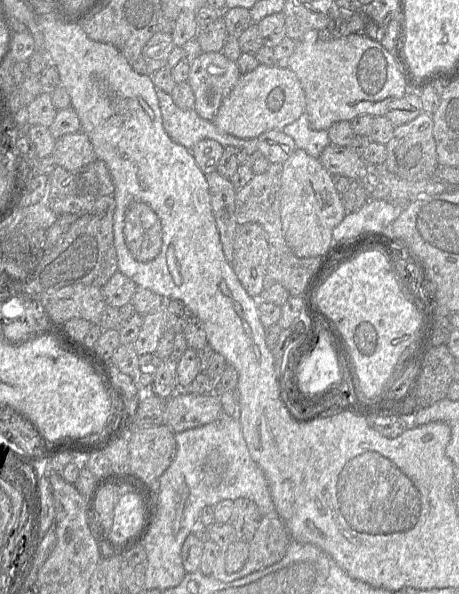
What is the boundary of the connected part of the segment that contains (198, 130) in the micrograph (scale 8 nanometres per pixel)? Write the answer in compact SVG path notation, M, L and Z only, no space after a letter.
M156 89L159 108L162 116L163 127L168 136L177 144L182 145L189 151L203 139L212 139L219 142L223 147L236 147L244 150L248 156L255 152L257 149L256 139L243 139L235 136L220 132L212 121L201 118L194 109L182 110L172 100L170 94L165 93L161 89Z

